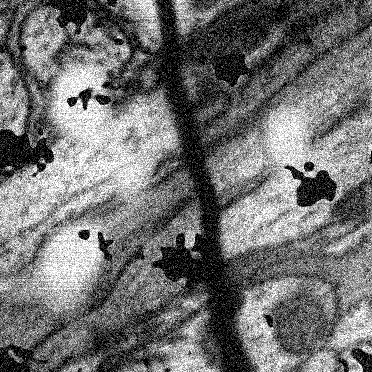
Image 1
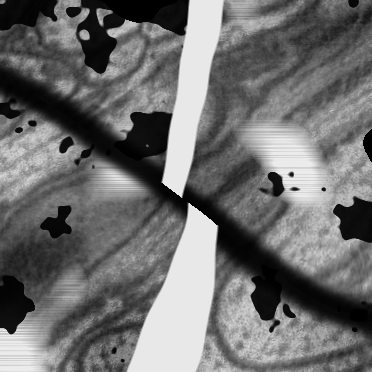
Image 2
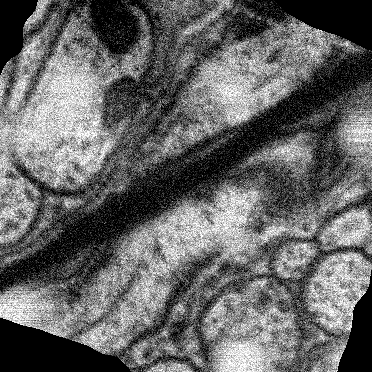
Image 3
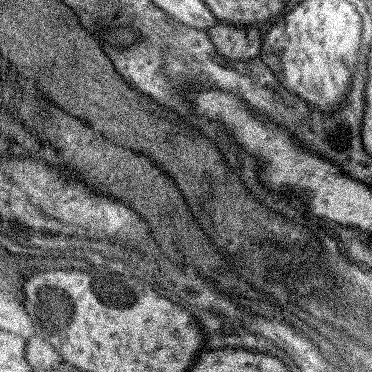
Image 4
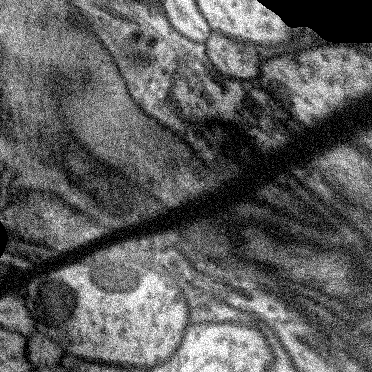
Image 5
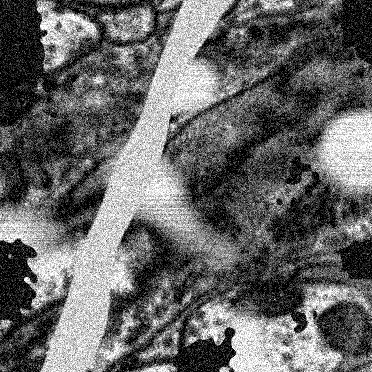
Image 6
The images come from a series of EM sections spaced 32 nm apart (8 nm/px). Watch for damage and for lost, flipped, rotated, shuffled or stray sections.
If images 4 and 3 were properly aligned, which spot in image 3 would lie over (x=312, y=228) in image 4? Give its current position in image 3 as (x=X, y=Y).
(x=86, y=268)

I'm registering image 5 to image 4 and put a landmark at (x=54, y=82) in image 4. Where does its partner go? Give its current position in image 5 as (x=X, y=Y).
(x=62, y=97)

